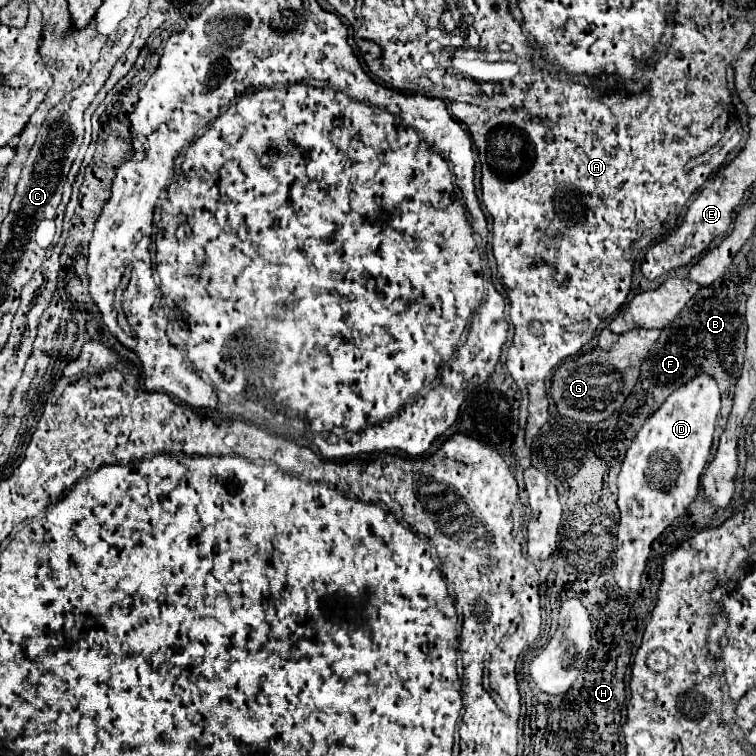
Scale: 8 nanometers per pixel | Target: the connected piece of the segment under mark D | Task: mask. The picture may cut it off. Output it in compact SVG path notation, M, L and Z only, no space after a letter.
M700 374L674 390L630 444L618 476L618 540L628 546L630 542L642 540L644 546L642 550L624 550L624 558L618 562L620 568L614 568L616 582L622 590L640 590L640 578L646 570L654 540L672 526L678 516L684 516L696 500L700 478L712 454L714 426L720 409L721 394L716 380Z

